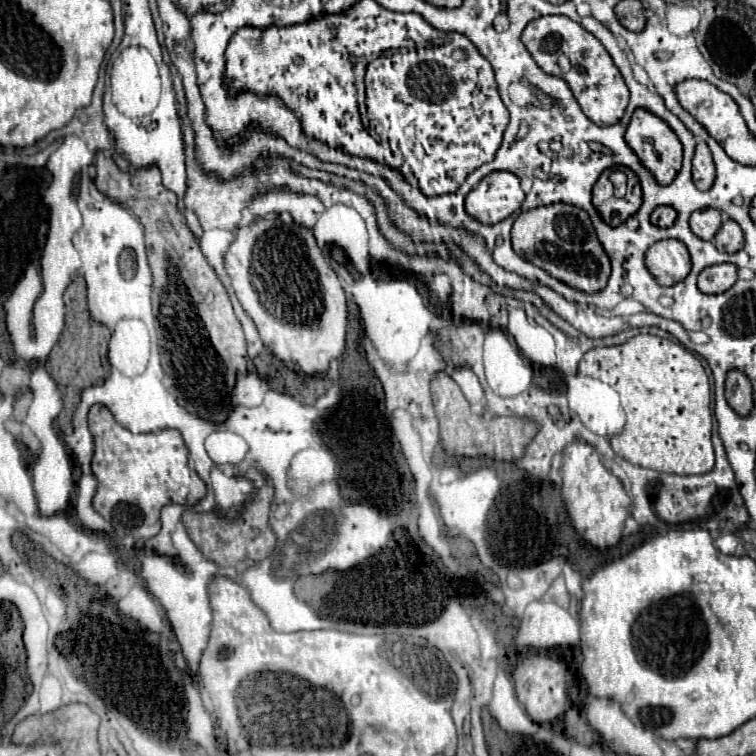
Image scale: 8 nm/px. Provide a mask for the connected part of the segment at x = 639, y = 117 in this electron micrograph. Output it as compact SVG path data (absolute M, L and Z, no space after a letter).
M637 109L631 117L631 123L627 127L625 133L625 141L627 145L637 153L637 157L641 159L641 163L653 173L653 177L657 179L657 183L661 185L669 185L675 175L681 169L681 159L683 159L683 145L679 141L679 137L673 133L673 129L661 121L661 117L653 115L647 109Z

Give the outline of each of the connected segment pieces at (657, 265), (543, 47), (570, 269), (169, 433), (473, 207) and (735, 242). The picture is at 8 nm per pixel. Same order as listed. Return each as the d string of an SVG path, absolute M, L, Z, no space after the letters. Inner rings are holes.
M665 239L653 243L645 253L645 265L659 285L675 285L685 279L691 269L689 251L683 241Z
M547 15L533 19L525 31L523 31L523 43L537 61L537 65L549 73L563 77L575 99L579 101L583 113L595 121L597 125L613 125L623 117L623 111L629 103L629 89L621 77L621 71L617 65L613 65L613 59L609 57L607 49L601 45L601 41L581 27L581 23L565 17L565 15ZM567 55L571 61L571 69L567 73L559 67L559 57Z
M555 203L529 209L517 217L511 235L513 235L513 249L523 259L545 269L559 281L585 293L595 293L605 287L611 273L609 257L601 241L597 241L597 233L593 229L593 223L589 221L589 215L577 209L575 205Z
M93 405L89 411L89 431L95 439L93 473L97 477L97 493L93 497L93 507L117 529L133 535L135 539L151 539L159 533L159 511L167 503L195 505L205 493L205 481L189 467L189 451L177 429L161 429L159 433L133 435L129 429L121 427L113 413L105 405Z
M493 171L467 195L465 207L481 223L499 223L515 213L525 199L521 181L515 173Z
M729 217L721 223L721 227L719 227L719 231L717 231L715 239L713 239L715 247L717 247L719 251L727 251L727 253L739 251L739 249L743 247L743 241L745 241L745 239L743 239L741 227L739 227L733 219L729 219Z

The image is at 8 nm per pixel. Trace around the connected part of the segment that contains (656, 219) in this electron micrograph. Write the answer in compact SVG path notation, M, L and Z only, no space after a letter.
M661 205L651 213L651 223L659 225L659 227L669 227L669 225L673 225L675 219L677 219L677 211L669 205Z

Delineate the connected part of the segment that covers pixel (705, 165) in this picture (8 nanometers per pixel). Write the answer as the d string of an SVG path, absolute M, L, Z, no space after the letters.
M705 141L697 143L695 149L695 157L693 157L693 183L699 189L709 189L715 181L715 163L713 163L713 155L707 147Z

